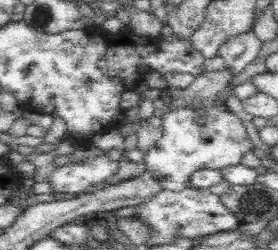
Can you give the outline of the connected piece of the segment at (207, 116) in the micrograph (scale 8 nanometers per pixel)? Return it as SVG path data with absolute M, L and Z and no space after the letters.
M216 100L201 107L163 110L162 137L144 153L146 172L156 178L161 191L180 192L191 188L191 178L202 169L218 169L240 164L242 155L252 151L252 143L244 123L228 109L224 101Z

